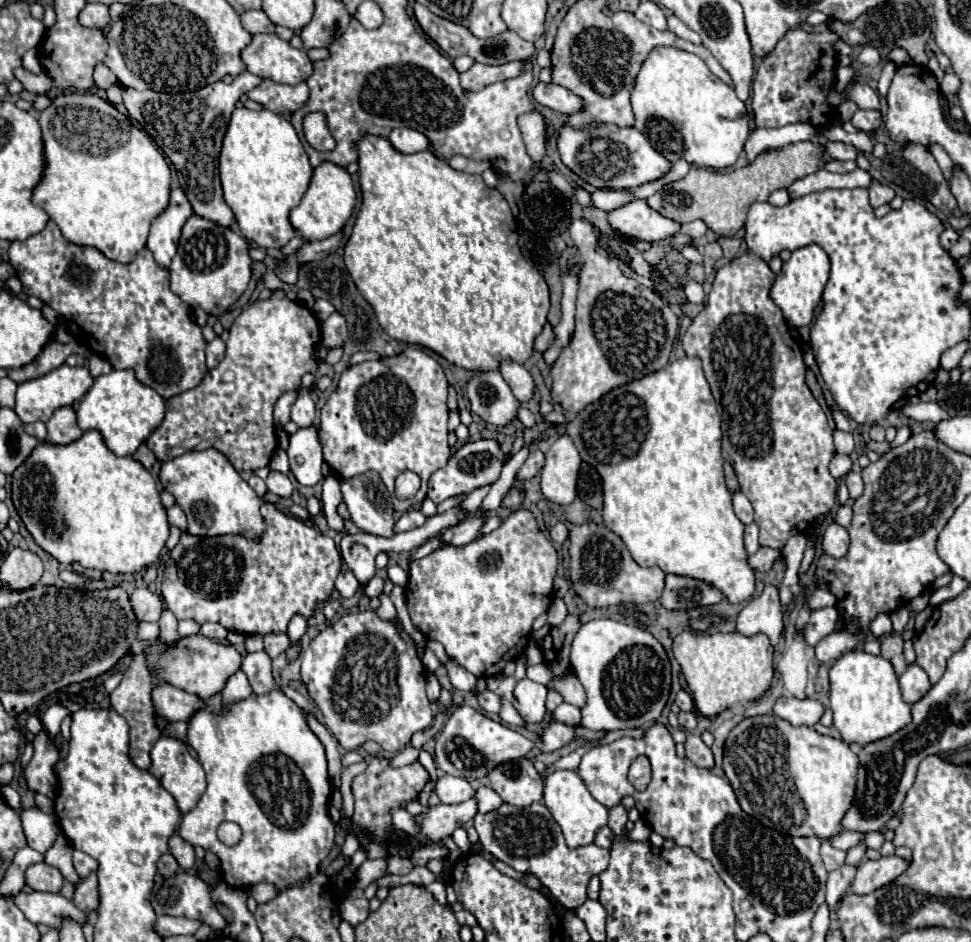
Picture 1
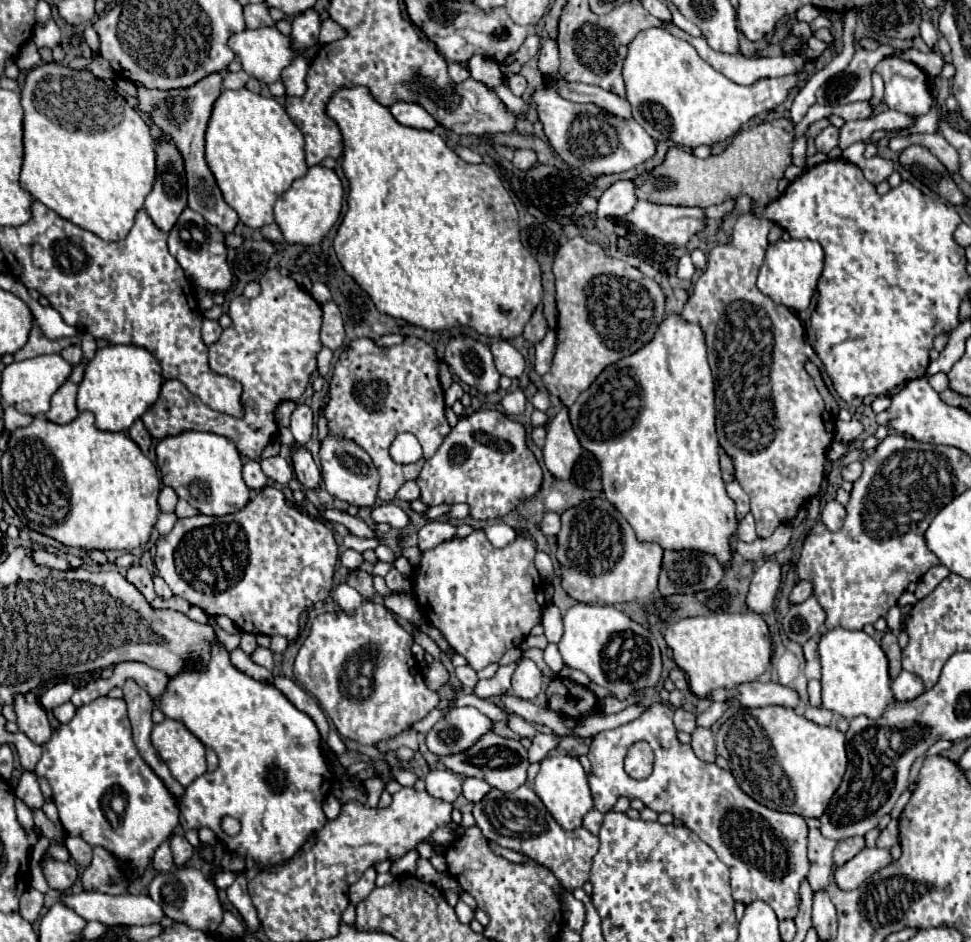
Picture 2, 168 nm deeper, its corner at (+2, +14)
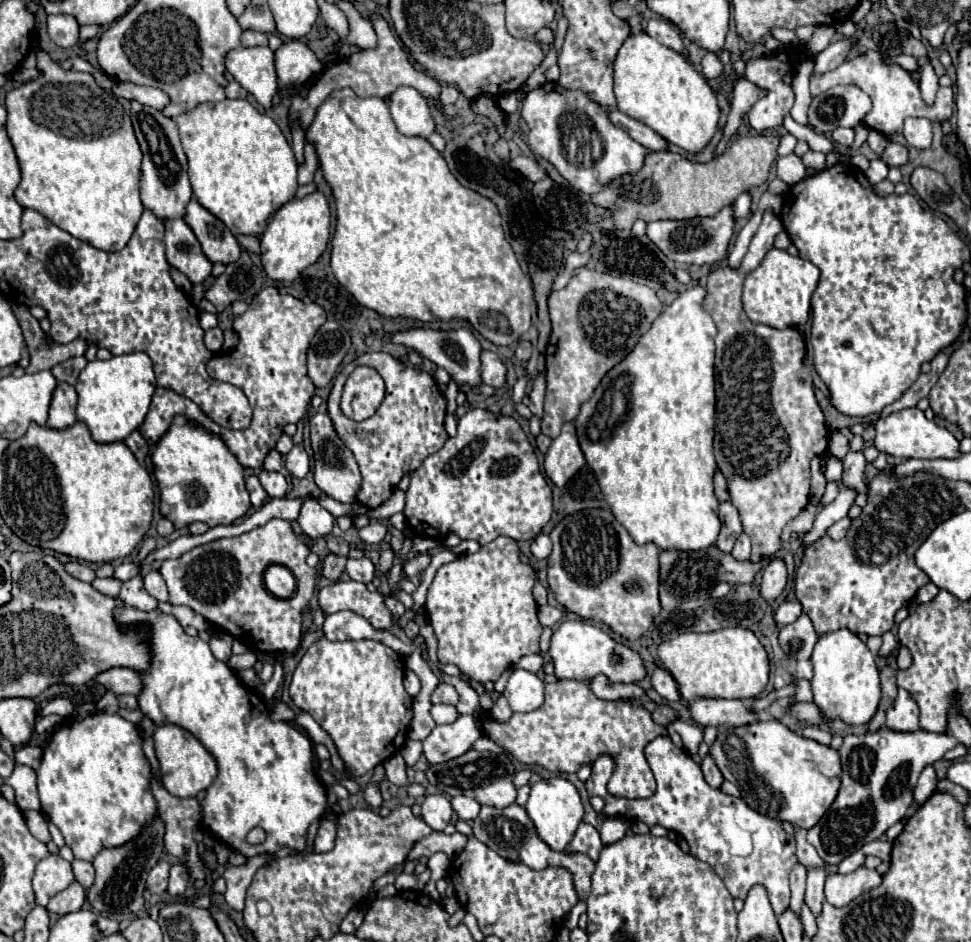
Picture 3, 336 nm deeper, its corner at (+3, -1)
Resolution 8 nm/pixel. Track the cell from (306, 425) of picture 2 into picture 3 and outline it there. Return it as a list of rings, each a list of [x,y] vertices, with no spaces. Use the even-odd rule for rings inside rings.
[[[293,446],[293,450],[285,456],[285,468],[295,476],[295,478],[305,478],[305,474],[309,472],[309,456],[305,452],[305,448]]]

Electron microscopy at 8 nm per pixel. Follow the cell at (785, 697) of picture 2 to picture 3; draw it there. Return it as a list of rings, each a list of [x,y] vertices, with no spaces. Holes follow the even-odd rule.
[[[699,698],[691,700],[687,710],[699,726],[745,726],[757,720],[757,714],[749,712],[743,700]]]

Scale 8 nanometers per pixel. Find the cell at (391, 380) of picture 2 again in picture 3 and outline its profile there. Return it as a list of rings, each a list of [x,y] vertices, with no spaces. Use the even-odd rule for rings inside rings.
[[[367,352],[353,362],[349,362],[339,376],[333,382],[329,400],[327,400],[327,414],[333,420],[333,426],[343,440],[343,444],[353,452],[359,470],[361,470],[361,488],[357,492],[357,502],[365,508],[377,508],[381,506],[397,488],[403,474],[413,472],[421,466],[421,462],[437,452],[445,440],[449,438],[443,420],[445,420],[445,398],[437,388],[437,382],[433,376],[429,376],[423,370],[413,370],[395,360],[391,354],[385,352]],[[357,366],[371,366],[375,368],[381,378],[385,378],[385,400],[379,406],[377,414],[367,418],[365,422],[353,422],[341,414],[339,400],[341,390],[347,380],[347,376]]]

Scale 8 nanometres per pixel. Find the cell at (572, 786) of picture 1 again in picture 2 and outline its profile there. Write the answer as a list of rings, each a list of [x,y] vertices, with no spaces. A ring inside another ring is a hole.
[[[566,753],[546,757],[540,761],[540,771],[534,779],[534,791],[542,799],[546,809],[552,813],[556,823],[566,831],[582,827],[584,815],[594,809],[594,801],[592,801],[590,787],[588,787],[588,777],[586,777],[580,761]]]

